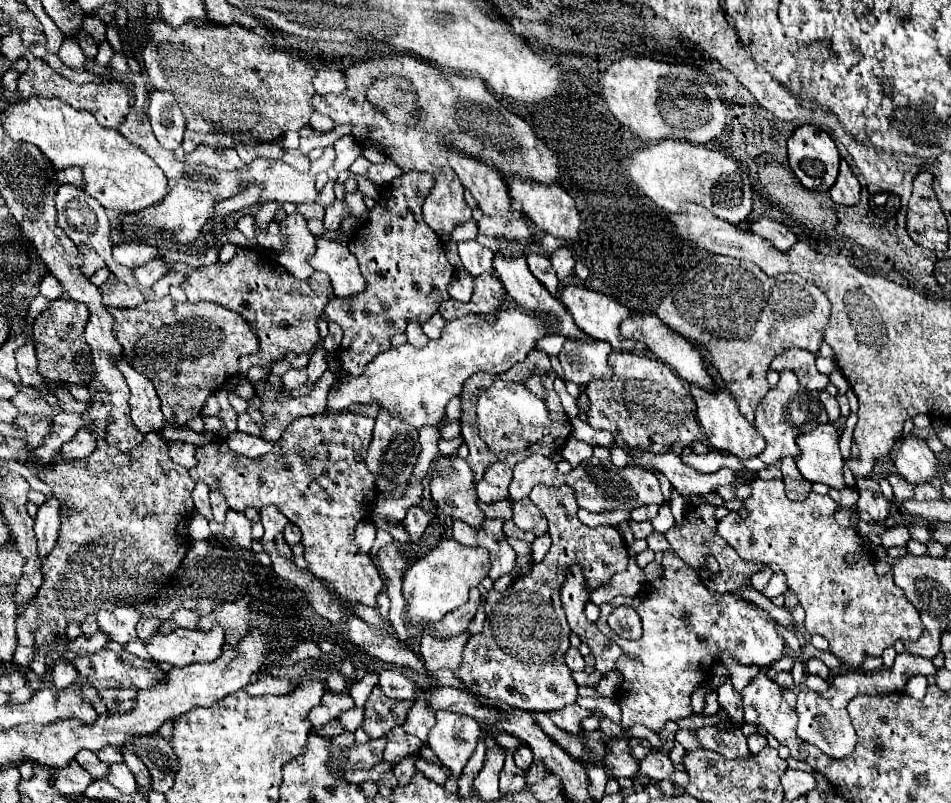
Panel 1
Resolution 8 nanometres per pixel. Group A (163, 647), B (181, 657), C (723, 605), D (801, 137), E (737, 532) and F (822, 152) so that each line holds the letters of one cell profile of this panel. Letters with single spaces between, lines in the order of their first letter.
A B
C
D F
E

